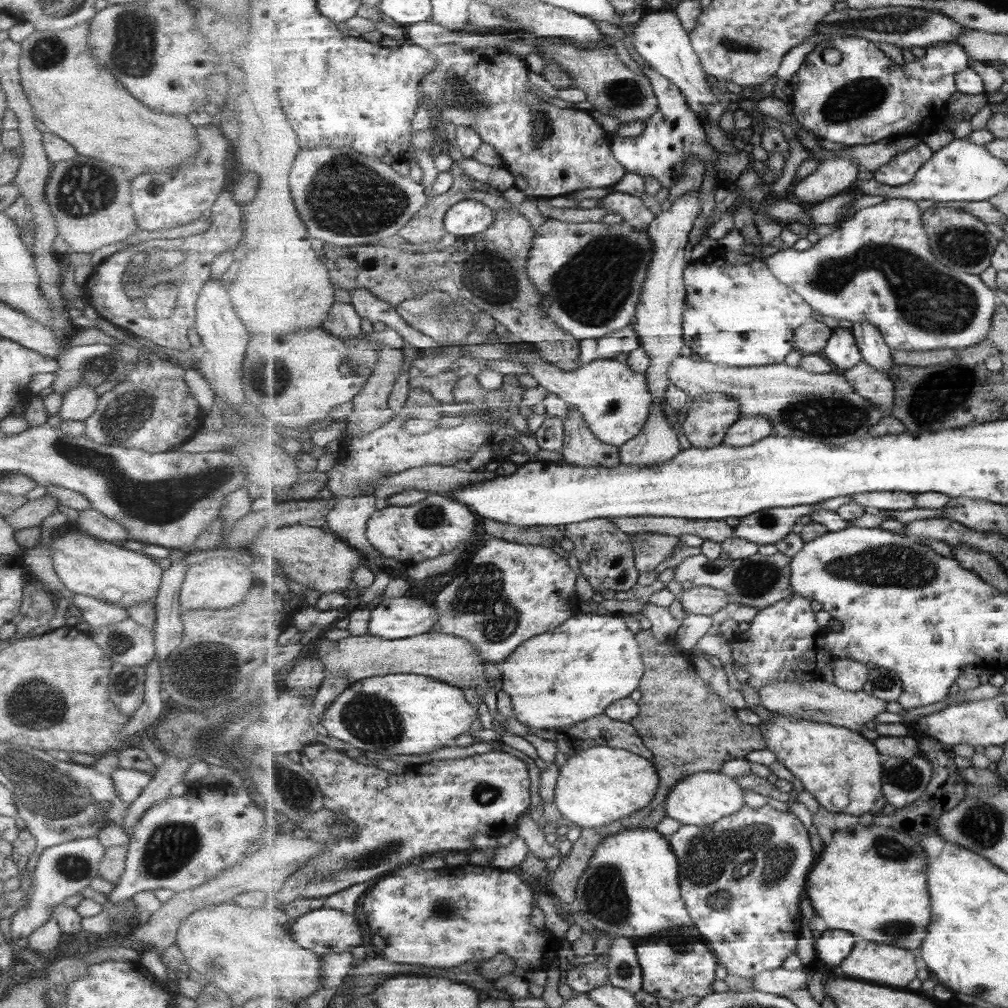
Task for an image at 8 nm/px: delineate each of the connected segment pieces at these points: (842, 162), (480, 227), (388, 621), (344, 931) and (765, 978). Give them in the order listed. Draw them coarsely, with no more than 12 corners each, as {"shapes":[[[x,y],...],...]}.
{"shapes":[[[849,158],[825,159],[793,195],[810,206],[854,186]],[[469,198],[447,211],[444,225],[458,238],[494,225],[496,213]],[[383,596],[369,634],[399,640],[431,632],[436,608]],[[323,906],[287,920],[322,957],[363,944],[355,916]],[[801,968],[761,972],[751,979],[757,990],[784,997],[807,988]]]}

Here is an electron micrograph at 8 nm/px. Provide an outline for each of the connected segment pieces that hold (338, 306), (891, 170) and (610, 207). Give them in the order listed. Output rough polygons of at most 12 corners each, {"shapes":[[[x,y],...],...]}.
{"shapes":[[[335,302],[321,328],[343,340],[361,335],[354,305]],[[925,142],[896,154],[872,177],[909,184],[936,152]],[[614,191],[590,203],[648,230],[656,219],[640,197]]]}

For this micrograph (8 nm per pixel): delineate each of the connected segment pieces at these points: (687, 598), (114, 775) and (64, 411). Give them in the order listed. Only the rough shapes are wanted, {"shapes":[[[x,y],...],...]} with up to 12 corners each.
{"shapes":[[[694,586],[678,596],[691,614],[711,616],[731,603],[730,594]],[[116,768],[111,788],[129,806],[147,787],[148,772]],[[79,383],[61,397],[61,420],[84,421],[95,409],[93,386]]]}

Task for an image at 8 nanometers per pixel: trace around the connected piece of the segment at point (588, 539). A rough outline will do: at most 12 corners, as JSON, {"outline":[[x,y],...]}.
{"outline":[[613,519],[566,525],[595,592],[640,580],[633,537]]}

